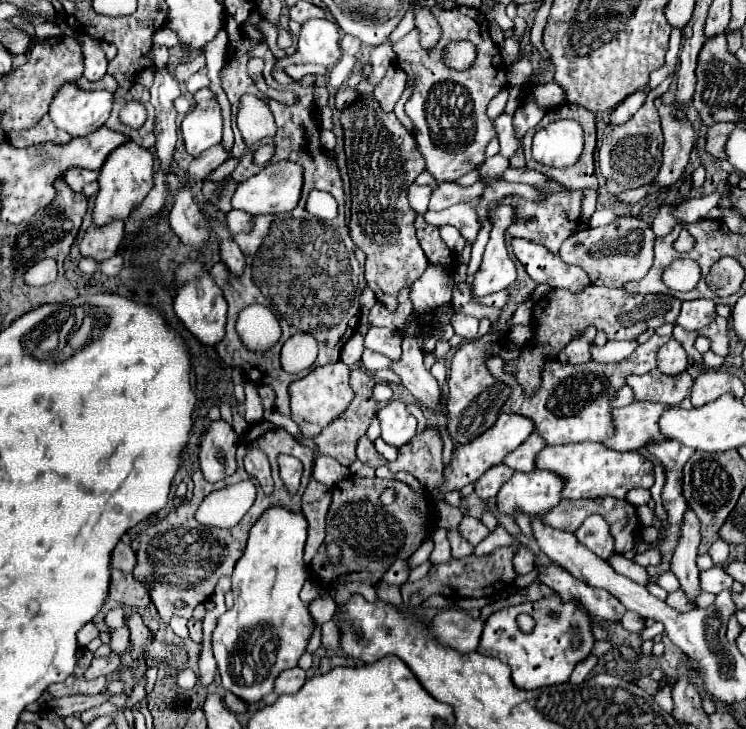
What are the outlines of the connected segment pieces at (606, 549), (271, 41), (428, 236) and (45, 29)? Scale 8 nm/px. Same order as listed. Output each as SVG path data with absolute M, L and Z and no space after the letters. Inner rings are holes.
M599 515L587 517L587 521L583 521L583 525L575 531L575 537L581 545L597 553L597 557L601 557L607 563L609 563L609 557L615 555L615 543L611 539L609 525Z
M262 18L257 27L263 34L272 53L275 53L275 56L278 58L284 58L286 53L277 46L278 29L276 25L268 19Z
M417 215L417 219L415 219L415 229L417 229L417 239L421 243L421 249L425 251L429 263L443 263L445 267L453 269L451 251L443 243L439 229L435 225L429 225L421 215Z
M55 23L39 25L35 31L37 31L37 39L49 39L49 37L61 37L63 35L63 31Z

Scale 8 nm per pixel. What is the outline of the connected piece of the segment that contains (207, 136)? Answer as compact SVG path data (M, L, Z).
M215 99L199 101L181 123L187 153L199 157L205 149L221 141L221 111Z

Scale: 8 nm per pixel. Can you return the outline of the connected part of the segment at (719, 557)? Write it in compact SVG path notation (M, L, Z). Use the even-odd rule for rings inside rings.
M718 539L710 547L708 554L714 565L723 565L729 556L729 546L722 539Z

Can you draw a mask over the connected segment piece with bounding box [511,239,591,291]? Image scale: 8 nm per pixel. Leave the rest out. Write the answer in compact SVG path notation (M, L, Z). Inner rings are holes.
M513 239L511 247L515 251L515 257L525 265L525 271L535 283L547 283L551 287L563 287L571 291L581 291L591 283L583 269L563 263L557 255L549 253L539 243Z

